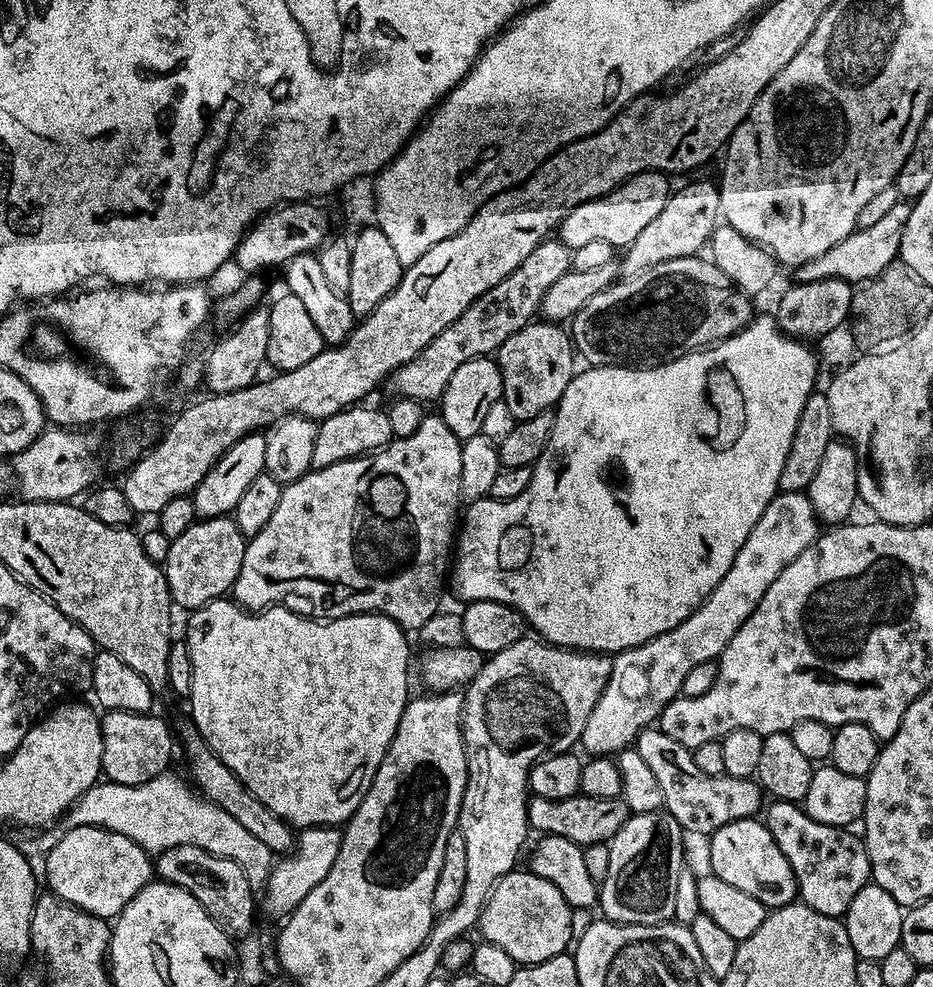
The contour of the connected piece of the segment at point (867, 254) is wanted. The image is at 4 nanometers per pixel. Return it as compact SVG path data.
M897 202L883 218L878 218L876 225L857 228L855 232L842 238L838 246L830 246L826 254L818 254L818 258L810 258L810 262L795 265L795 283L822 282L826 278L838 278L845 280L847 284L859 286L882 274L882 270L886 270L886 266L893 264L899 257L902 230L906 230L911 209L911 203Z

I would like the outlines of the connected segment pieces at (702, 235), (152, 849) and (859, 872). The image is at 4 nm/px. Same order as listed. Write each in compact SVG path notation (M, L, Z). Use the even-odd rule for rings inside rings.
M700 180L682 187L678 192L673 191L661 213L625 249L620 260L621 275L637 276L662 262L697 255L707 245L721 214L719 187L713 181Z
M163 772L150 778L150 782L134 786L111 782L93 784L78 801L79 823L109 828L130 838L149 854L159 854L174 846L198 846L237 864L247 874L252 890L263 891L274 865L270 846L254 838L231 814L204 799L187 779L184 781L174 772Z
M778 799L771 803L767 805L766 823L774 842L778 842L778 850L786 854L786 862L790 862L794 870L799 899L818 910L818 914L843 917L850 902L854 902L854 894L872 880L872 863L863 839L848 828L814 822L814 818L802 811L799 803Z

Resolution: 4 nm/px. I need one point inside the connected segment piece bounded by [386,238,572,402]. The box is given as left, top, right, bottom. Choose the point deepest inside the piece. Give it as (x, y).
(480, 330)

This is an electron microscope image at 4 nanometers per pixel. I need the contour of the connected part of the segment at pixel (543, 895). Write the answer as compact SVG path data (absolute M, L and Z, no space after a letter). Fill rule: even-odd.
M530 870L520 871L507 872L493 886L490 898L480 915L478 932L484 935L481 937L487 943L502 946L502 950L506 950L506 954L510 954L510 958L514 958L520 966L546 962L555 956L565 955L569 951L568 943L571 938L572 907L568 905L566 898L562 898L562 890L558 890L558 886L546 882L546 878L538 878Z

